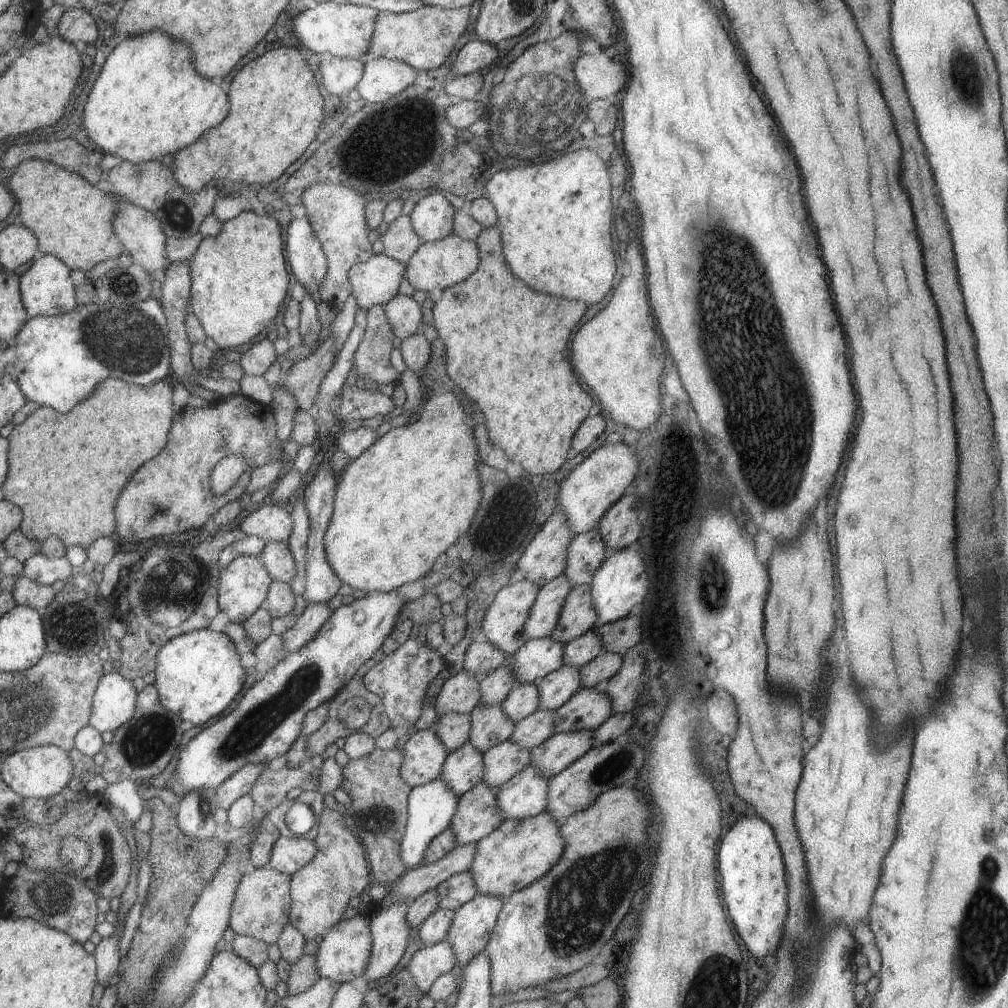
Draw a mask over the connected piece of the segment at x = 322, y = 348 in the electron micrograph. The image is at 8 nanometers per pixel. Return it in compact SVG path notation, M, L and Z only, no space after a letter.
M329 335L310 355L295 361L285 374L281 374L277 383L293 394L299 409L313 415L319 384L333 366L333 358L336 358L335 340Z

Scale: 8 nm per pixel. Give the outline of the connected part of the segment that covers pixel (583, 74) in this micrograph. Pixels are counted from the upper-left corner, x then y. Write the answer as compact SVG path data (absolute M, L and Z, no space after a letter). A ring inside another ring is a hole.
M601 49L593 54L582 53L573 62L573 76L587 101L610 100L627 82L625 66L621 64L621 74L619 74L619 62L607 58L607 54Z

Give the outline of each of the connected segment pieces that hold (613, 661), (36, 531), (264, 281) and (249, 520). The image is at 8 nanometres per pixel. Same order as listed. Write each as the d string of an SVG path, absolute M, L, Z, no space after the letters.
M602 650L588 664L579 668L581 689L602 686L621 667L622 656Z
M107 378L103 380L97 390L83 402L79 402L75 408L71 408L67 414L63 414L61 418L47 418L47 412L39 412L43 418L37 420L39 426L35 426L35 410L31 412L23 423L15 425L9 436L7 436L7 475L5 482L3 482L2 492L3 497L7 502L17 506L22 513L22 520L18 530L27 539L36 539L43 541L49 536L57 536L67 548L72 545L81 546L87 549L93 540L100 537L109 537L115 531L115 520L113 518L113 508L117 502L119 492L123 490L123 484L127 484L127 480L133 476L133 472L141 466L141 462L157 456L163 446L167 443L167 434L171 428L170 419L174 416L174 409L172 406L172 381L170 379L162 379L153 382L146 386L133 385L120 379Z
M241 212L223 222L215 236L203 237L189 260L189 311L221 352L233 350L266 331L279 312L289 282L282 236L271 216Z
M263 504L245 516L238 525L245 535L256 535L267 541L287 541L293 524L291 516L282 504Z

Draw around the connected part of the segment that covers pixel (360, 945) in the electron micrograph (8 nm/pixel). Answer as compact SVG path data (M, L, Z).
M358 914L341 920L331 926L325 934L321 936L321 941L317 952L313 956L315 960L315 972L318 977L324 977L339 985L351 981L359 981L359 976L365 972L367 958L369 958L369 948L371 948L371 936L369 936L369 918L363 914Z

